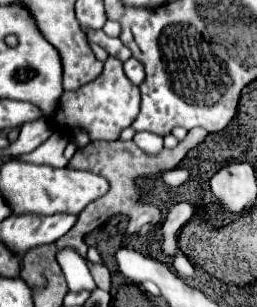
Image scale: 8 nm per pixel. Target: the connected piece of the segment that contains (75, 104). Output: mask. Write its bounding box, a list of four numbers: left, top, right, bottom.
[48,55,140,141]

